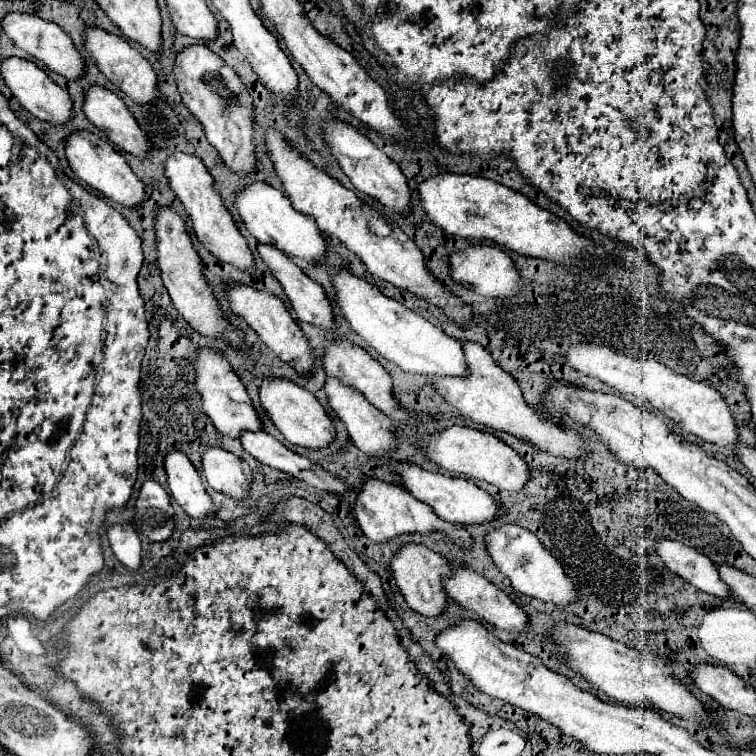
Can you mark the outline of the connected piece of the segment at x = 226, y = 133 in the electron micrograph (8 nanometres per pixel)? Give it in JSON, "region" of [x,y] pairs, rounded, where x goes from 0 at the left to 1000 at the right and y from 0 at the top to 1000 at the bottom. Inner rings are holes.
{"region":[[[257,58],[238,69],[230,85],[230,98],[241,135],[270,167],[275,188],[288,198],[296,217],[317,233],[333,230],[339,220],[336,143],[317,101],[304,87],[299,87],[296,79],[272,58]]]}

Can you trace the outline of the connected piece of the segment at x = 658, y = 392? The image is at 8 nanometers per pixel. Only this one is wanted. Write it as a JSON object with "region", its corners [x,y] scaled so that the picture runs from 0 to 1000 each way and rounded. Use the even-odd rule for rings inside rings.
{"region":[[[762,455],[762,460],[751,466],[751,481],[775,497],[791,500],[794,505],[804,508],[820,521],[857,526],[860,534],[878,550],[884,550],[899,569],[918,574],[931,585],[963,590],[976,582],[976,563],[958,524],[934,505],[923,505],[910,497],[894,495],[892,489],[881,487],[873,479],[839,476],[812,466],[804,458],[786,458],[786,455]]]}

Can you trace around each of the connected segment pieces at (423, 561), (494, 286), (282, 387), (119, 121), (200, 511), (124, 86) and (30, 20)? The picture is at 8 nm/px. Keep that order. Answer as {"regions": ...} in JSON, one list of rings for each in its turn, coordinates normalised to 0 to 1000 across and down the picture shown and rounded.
{"regions":[[[[540,720],[524,730],[524,735],[519,738],[516,746],[519,746],[521,765],[526,770],[526,778],[534,788],[537,799],[545,807],[556,810],[558,815],[569,815],[569,817],[579,817],[590,810],[590,804],[595,799],[593,786],[587,780],[587,765],[595,762],[595,749],[593,749],[590,738],[566,728],[558,720]]],[[[622,325],[614,333],[595,336],[595,352],[598,352],[598,368],[635,392],[675,394],[690,386],[688,360],[683,357],[677,341],[659,325]]],[[[354,500],[347,505],[344,532],[347,532],[349,542],[357,548],[365,566],[376,574],[376,579],[381,585],[386,585],[392,590],[421,595],[421,593],[437,590],[444,582],[444,566],[442,566],[439,553],[431,548],[431,542],[418,529],[418,524],[413,519],[407,519],[405,513],[399,513],[384,503]]],[[[119,114],[114,119],[111,148],[116,159],[132,169],[156,198],[164,198],[180,209],[188,209],[193,201],[198,201],[201,185],[183,167],[161,130],[156,130],[151,122],[135,114]]],[[[230,595],[220,603],[220,627],[228,659],[243,672],[251,685],[283,683],[288,669],[272,651],[267,632],[246,601]]],[[[116,37],[114,40],[114,66],[122,71],[122,77],[127,79],[132,95],[153,114],[159,116],[169,130],[175,130],[180,138],[201,138],[204,132],[209,132],[209,106],[206,106],[206,95],[204,90],[196,85],[196,79],[180,66],[175,63],[167,53],[161,53],[159,48],[143,45],[132,37]]],[[[13,16],[13,19],[8,19],[8,24],[5,24],[5,29],[3,29],[3,37],[5,37],[5,42],[16,50],[16,56],[19,56],[21,61],[26,61],[29,66],[34,66],[40,74],[56,79],[56,85],[58,85],[63,93],[69,93],[69,95],[74,95],[74,98],[90,103],[90,106],[103,106],[103,103],[111,101],[111,95],[114,95],[111,77],[108,77],[106,66],[98,61],[93,45],[87,45],[77,32],[61,29],[61,26],[50,24],[50,21]]]]}

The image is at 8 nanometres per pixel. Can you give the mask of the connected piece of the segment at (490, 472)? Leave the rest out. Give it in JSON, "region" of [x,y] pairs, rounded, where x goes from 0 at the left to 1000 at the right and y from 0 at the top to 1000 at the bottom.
{"region":[[[598,563],[587,571],[556,574],[556,593],[566,601],[571,611],[577,611],[590,624],[624,630],[630,635],[653,640],[661,648],[690,648],[701,635],[701,616],[683,601],[683,595],[677,595],[672,587],[667,587],[648,571],[638,571],[619,563]]]}

